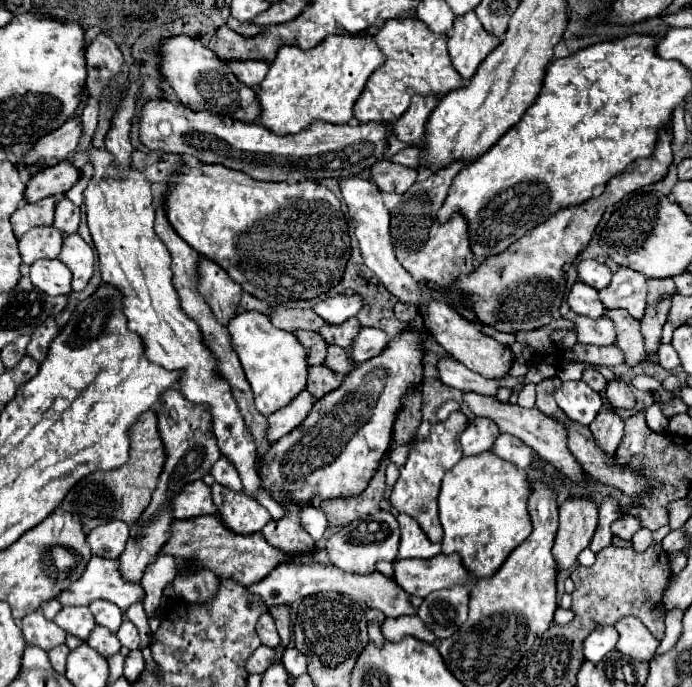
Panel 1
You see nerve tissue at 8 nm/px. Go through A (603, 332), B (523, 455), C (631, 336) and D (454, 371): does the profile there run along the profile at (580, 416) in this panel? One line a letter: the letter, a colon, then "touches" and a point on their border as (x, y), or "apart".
A: apart
B: apart
C: apart
D: apart

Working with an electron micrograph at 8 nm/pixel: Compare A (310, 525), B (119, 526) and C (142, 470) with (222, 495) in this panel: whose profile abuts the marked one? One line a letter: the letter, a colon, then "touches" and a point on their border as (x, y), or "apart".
A: apart
B: apart
C: apart

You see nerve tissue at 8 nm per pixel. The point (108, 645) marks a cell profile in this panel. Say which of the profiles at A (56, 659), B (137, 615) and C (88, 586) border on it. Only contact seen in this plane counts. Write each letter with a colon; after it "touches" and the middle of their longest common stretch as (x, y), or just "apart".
A: apart
B: apart
C: apart

